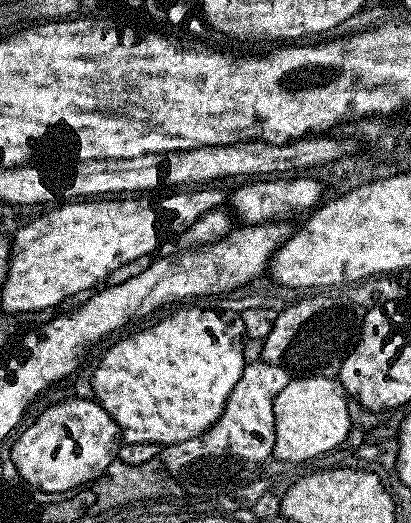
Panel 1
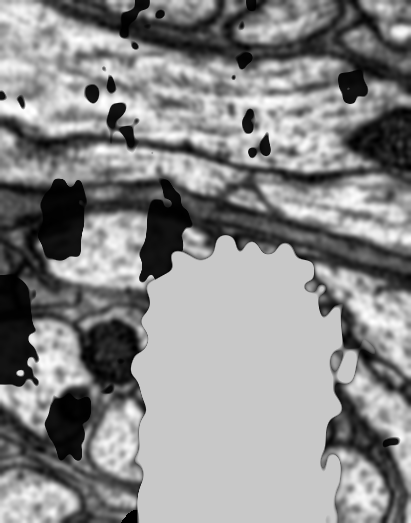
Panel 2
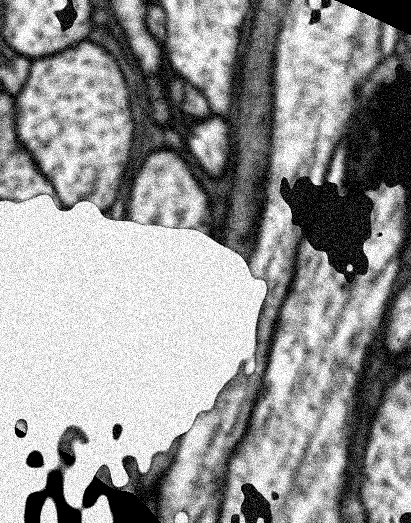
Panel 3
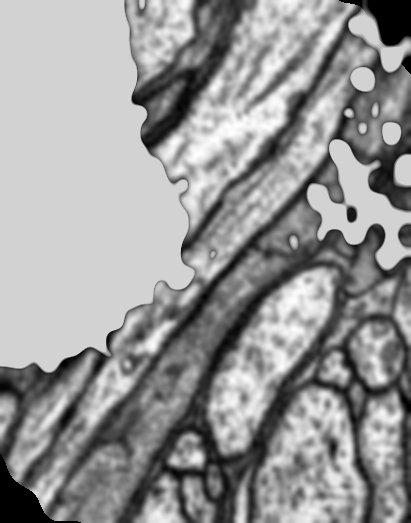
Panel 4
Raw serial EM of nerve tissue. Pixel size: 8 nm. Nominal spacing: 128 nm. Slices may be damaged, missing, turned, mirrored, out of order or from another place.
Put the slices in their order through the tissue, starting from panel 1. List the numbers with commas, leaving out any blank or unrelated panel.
1, 2, 3, 4

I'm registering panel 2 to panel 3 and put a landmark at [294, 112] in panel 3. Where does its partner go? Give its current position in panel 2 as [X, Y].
[365, 221]

